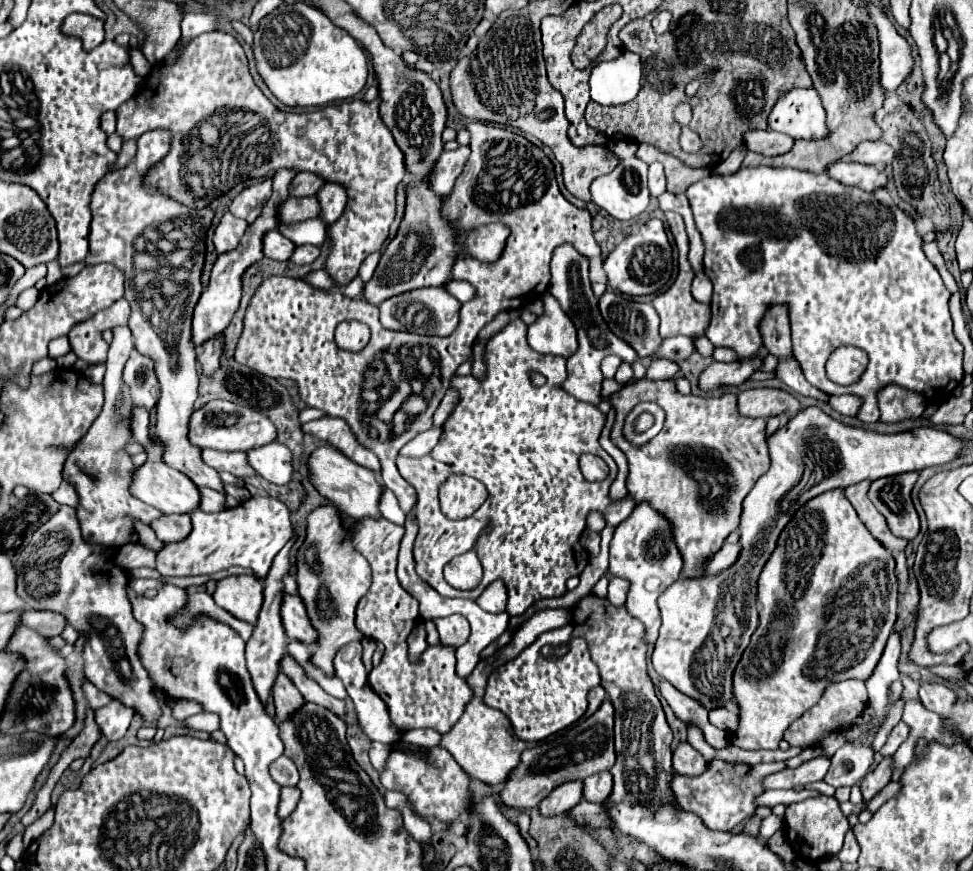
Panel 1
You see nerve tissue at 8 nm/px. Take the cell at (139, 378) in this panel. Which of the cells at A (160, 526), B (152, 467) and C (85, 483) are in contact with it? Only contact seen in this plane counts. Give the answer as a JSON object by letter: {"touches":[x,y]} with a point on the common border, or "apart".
{"A":"apart","B":"apart","C":{"touches":[124,381]}}

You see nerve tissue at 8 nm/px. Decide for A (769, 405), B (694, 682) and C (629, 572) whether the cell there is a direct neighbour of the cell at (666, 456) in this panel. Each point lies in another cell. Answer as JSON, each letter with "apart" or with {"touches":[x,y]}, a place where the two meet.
{"A":{"touches":[746,415]},"B":{"touches":[756,481]},"C":{"touches":[670,530]}}

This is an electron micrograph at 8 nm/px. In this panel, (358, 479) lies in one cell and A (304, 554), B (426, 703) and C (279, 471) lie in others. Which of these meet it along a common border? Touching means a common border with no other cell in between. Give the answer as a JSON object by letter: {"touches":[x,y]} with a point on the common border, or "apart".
{"A":{"touches":[334,507]},"B":{"touches":[368,516]},"C":"apart"}

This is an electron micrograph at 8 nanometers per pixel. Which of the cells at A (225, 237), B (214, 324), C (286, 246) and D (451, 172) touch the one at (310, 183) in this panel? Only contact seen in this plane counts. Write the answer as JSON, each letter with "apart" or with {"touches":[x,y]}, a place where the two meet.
{"A":"apart","B":{"touches":[289,184]},"C":"apart","D":"apart"}

